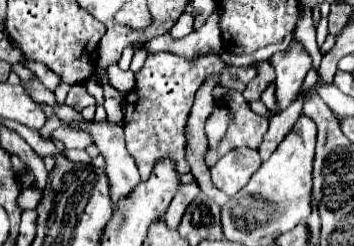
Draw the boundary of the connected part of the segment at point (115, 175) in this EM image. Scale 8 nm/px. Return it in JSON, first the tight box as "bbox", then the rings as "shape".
{"bbox":[82,121,140,205],"shape":[[[94,121],[82,129],[94,137],[94,145],[100,149],[100,153],[106,159],[106,175],[110,179],[110,195],[116,205],[116,201],[120,197],[126,197],[140,181],[136,163],[124,145],[122,127],[112,125],[108,121],[104,121],[104,123]]]}

